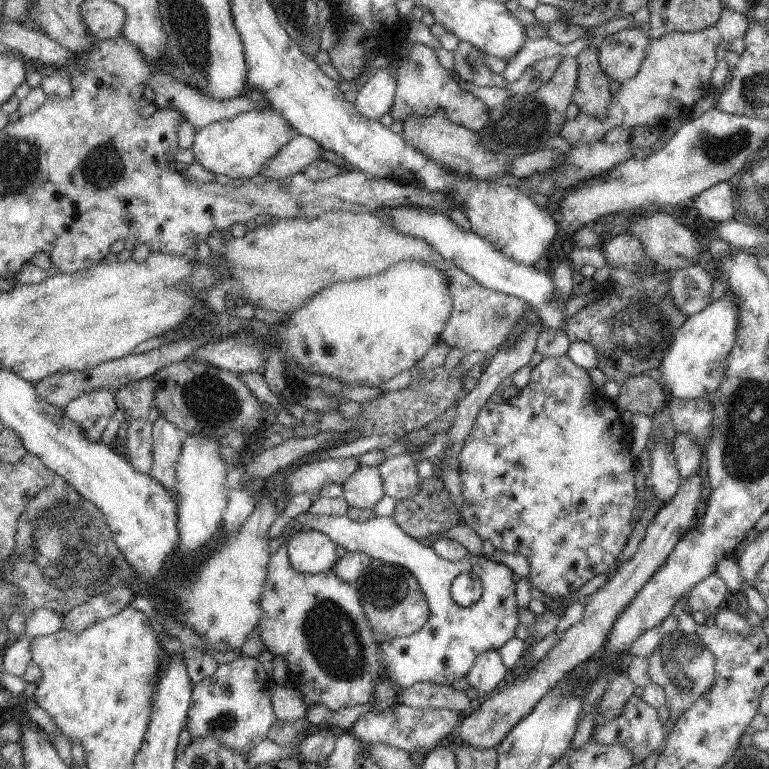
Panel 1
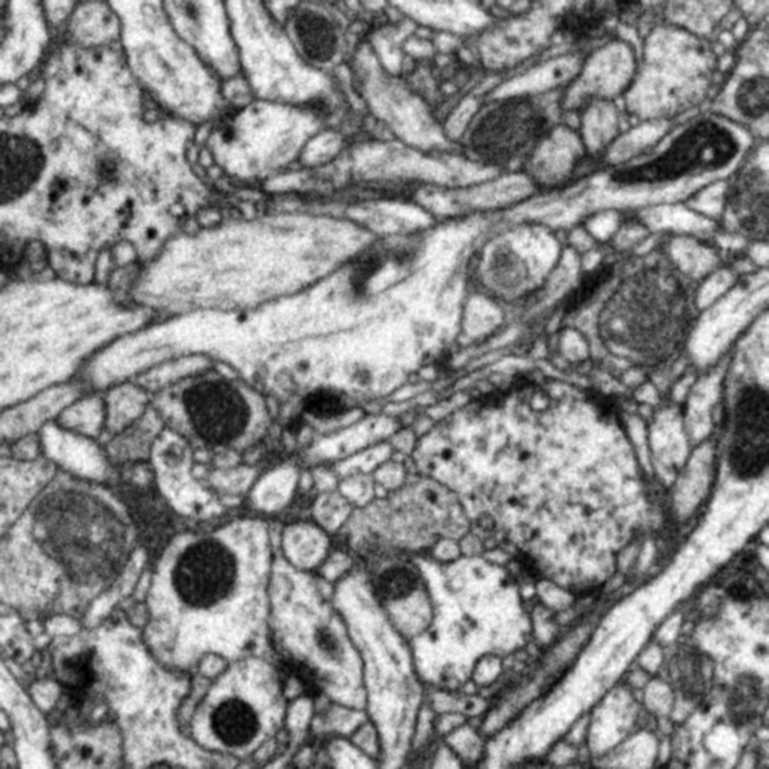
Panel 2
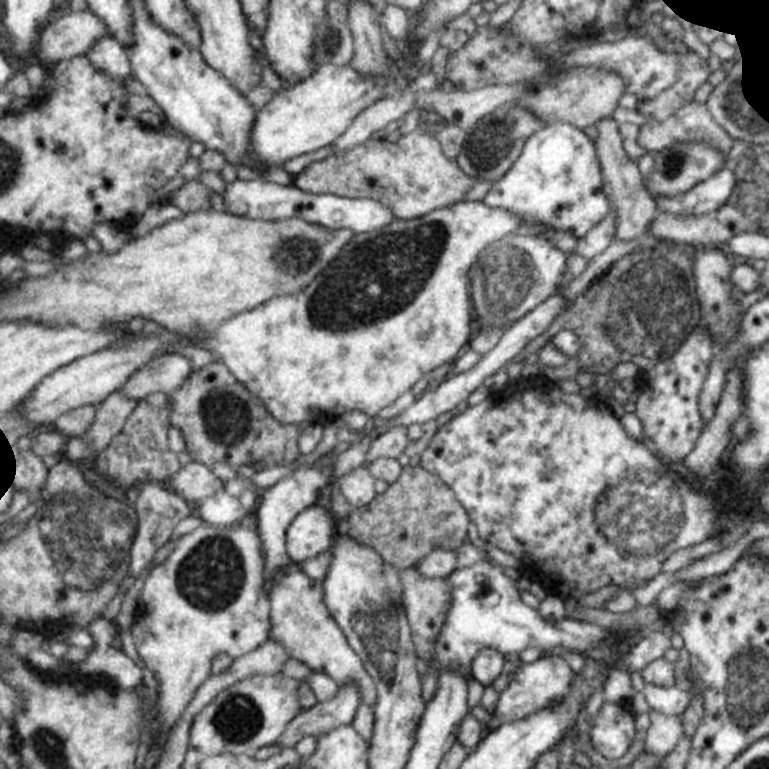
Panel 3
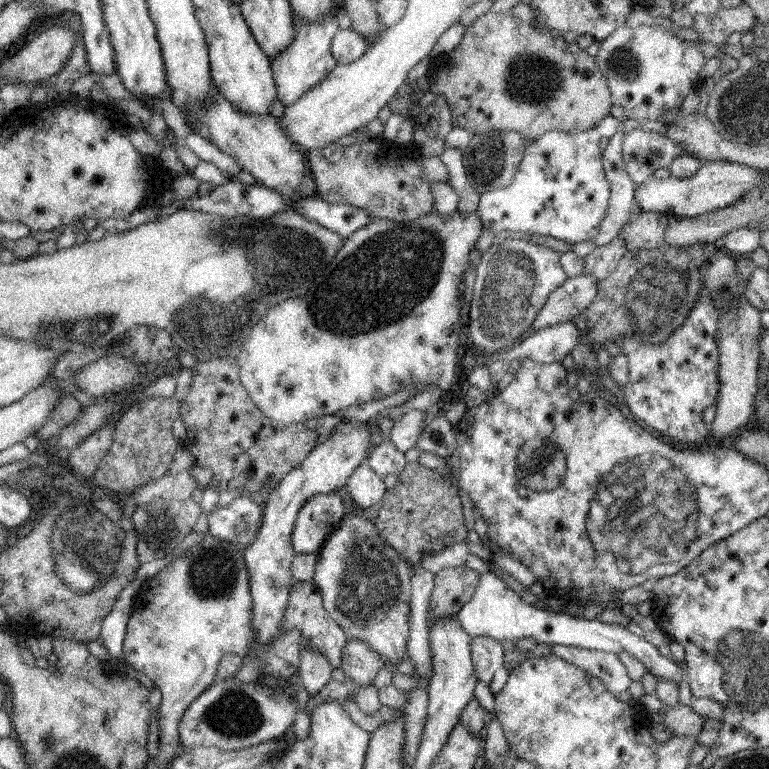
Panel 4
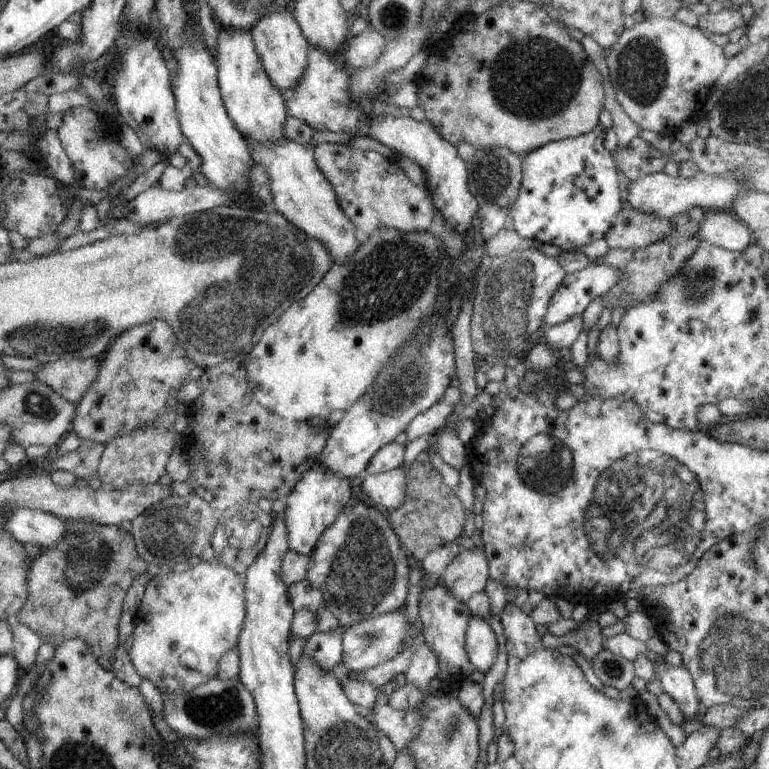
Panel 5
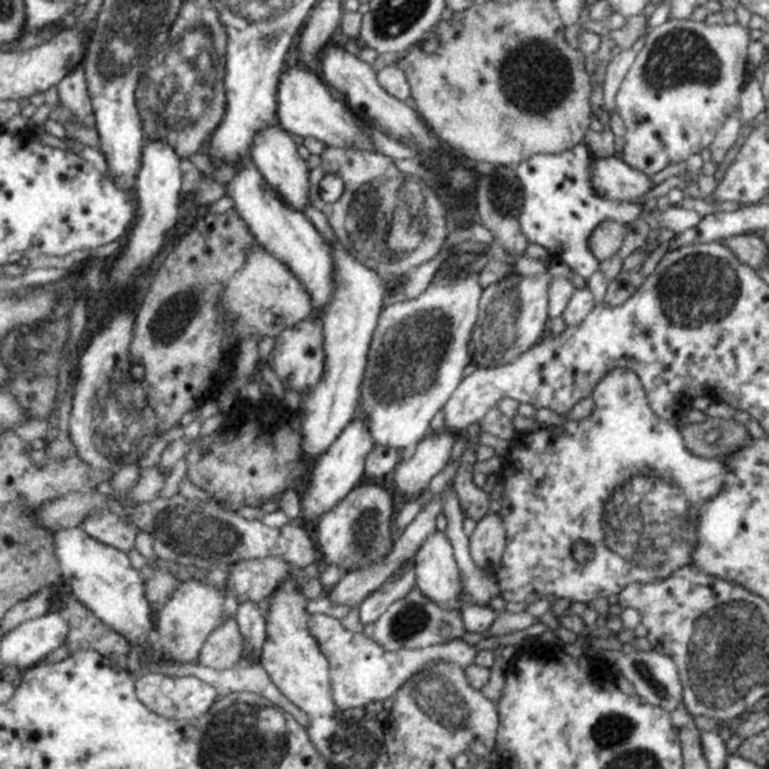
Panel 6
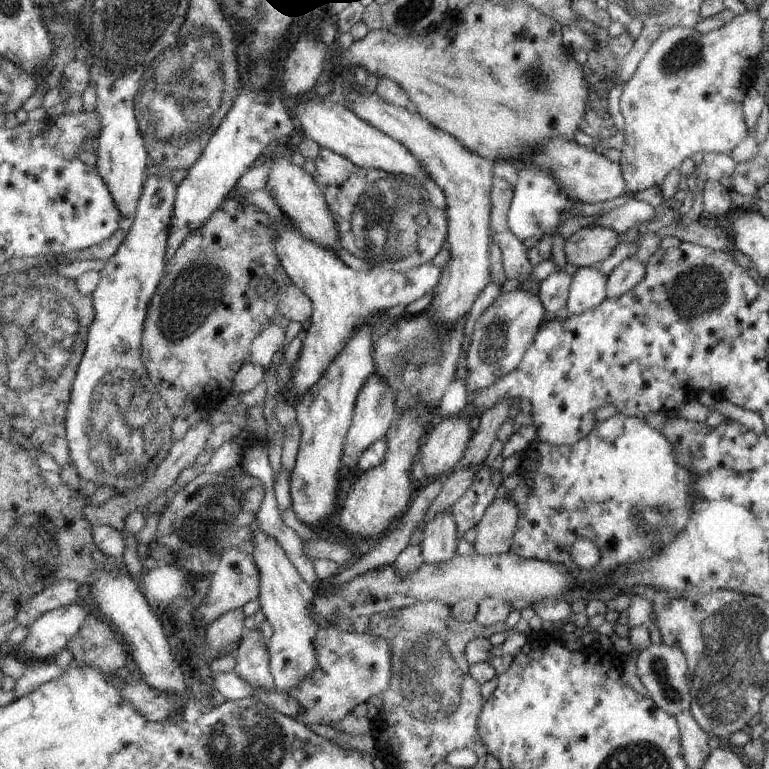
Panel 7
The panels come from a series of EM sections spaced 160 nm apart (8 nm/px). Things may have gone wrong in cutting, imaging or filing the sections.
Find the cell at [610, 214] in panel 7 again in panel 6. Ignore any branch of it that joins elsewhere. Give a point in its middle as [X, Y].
[676, 219]

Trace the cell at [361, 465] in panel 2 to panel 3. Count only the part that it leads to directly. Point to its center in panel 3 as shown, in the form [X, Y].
[391, 444]

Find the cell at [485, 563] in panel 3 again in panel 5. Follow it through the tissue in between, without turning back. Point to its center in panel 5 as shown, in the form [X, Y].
[677, 681]

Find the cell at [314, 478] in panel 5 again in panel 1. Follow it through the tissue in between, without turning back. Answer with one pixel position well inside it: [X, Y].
[312, 552]

